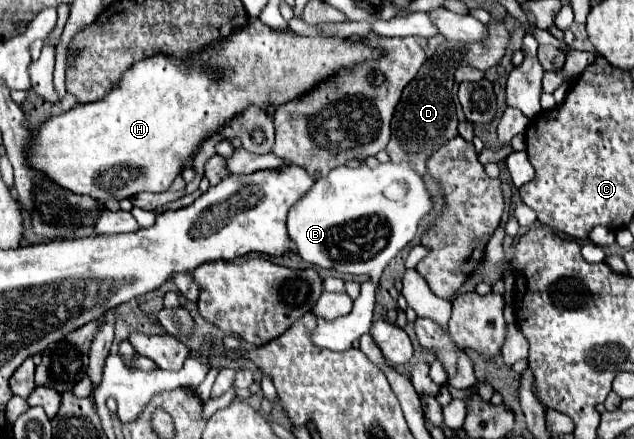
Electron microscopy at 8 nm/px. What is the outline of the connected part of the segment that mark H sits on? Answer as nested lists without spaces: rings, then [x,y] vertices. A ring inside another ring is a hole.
[[[250,17],[248,25],[234,31],[234,37],[222,41],[200,57],[194,57],[194,65],[184,65],[168,55],[154,55],[144,61],[134,63],[126,69],[118,83],[102,97],[100,101],[76,105],[70,111],[64,111],[56,117],[44,121],[36,133],[32,133],[30,159],[28,165],[38,169],[48,179],[58,183],[62,189],[68,189],[76,195],[90,195],[100,203],[112,203],[120,199],[128,199],[136,193],[160,193],[170,187],[170,183],[180,175],[182,165],[188,157],[192,157],[200,143],[210,137],[218,127],[226,125],[242,107],[248,103],[258,103],[258,107],[268,109],[282,105],[294,97],[310,91],[318,81],[332,75],[340,67],[350,67],[366,59],[376,59],[380,53],[362,45],[356,39],[340,39],[340,37],[304,37],[272,31],[260,19]],[[204,67],[220,67],[224,69],[222,81],[212,81],[204,71]]]

